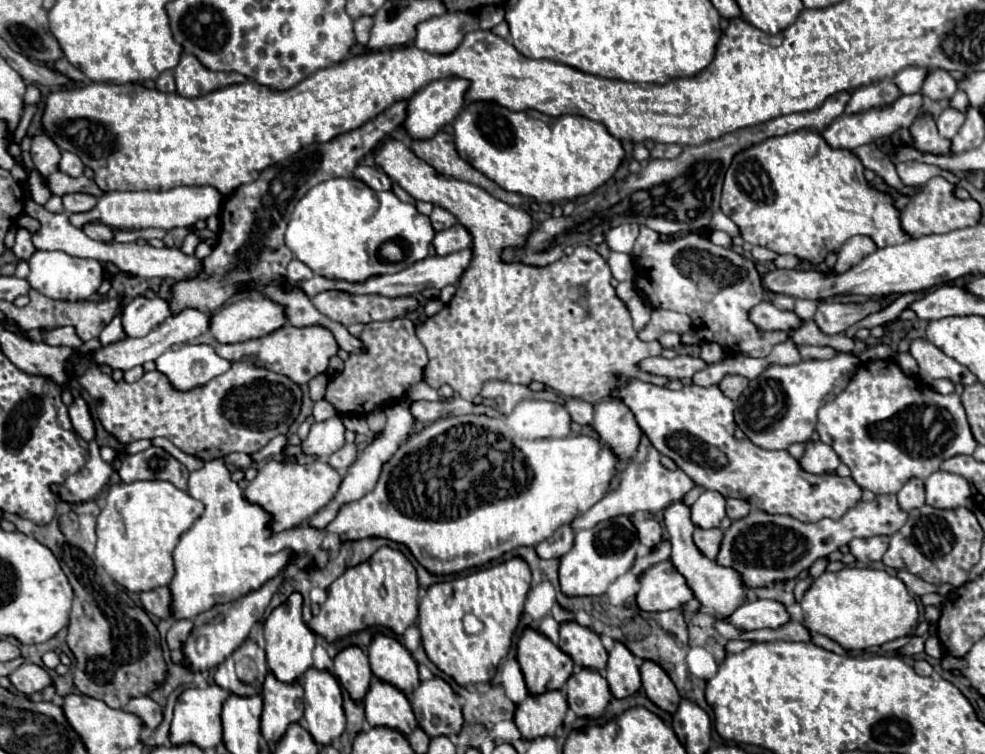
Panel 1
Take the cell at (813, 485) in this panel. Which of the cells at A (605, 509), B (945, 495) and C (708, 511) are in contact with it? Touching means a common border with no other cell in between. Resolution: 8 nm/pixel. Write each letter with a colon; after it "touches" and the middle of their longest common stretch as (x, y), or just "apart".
A: touches (651, 443)
B: apart
C: touches (716, 490)

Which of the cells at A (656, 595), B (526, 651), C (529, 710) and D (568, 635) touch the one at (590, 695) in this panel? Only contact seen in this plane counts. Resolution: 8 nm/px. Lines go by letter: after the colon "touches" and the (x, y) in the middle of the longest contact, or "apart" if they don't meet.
A: apart
B: touches (568, 678)
C: touches (565, 697)
D: touches (590, 668)

